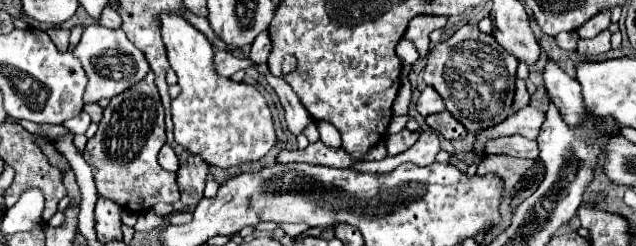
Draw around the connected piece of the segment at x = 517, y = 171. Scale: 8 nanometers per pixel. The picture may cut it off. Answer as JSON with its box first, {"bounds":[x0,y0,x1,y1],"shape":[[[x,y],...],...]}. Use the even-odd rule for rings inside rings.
{"bounds":[477,154,535,200],"shape":[[[487,154],[479,164],[477,164],[477,174],[483,176],[483,174],[499,174],[499,178],[503,178],[503,198],[505,200],[515,184],[521,180],[521,176],[533,166],[535,162],[533,160],[517,160],[517,158],[511,158],[509,154]]]}

